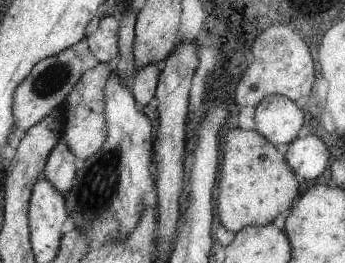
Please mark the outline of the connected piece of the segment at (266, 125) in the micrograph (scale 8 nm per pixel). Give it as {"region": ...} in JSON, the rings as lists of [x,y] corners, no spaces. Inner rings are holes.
{"region":[[[281,95],[265,97],[255,107],[255,130],[273,146],[287,147],[303,128],[303,110],[290,98]]]}

